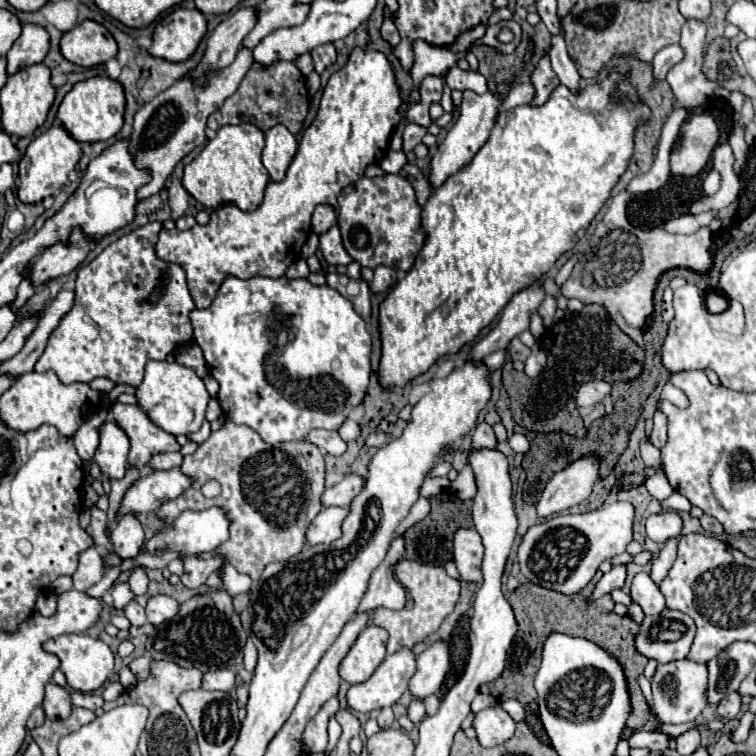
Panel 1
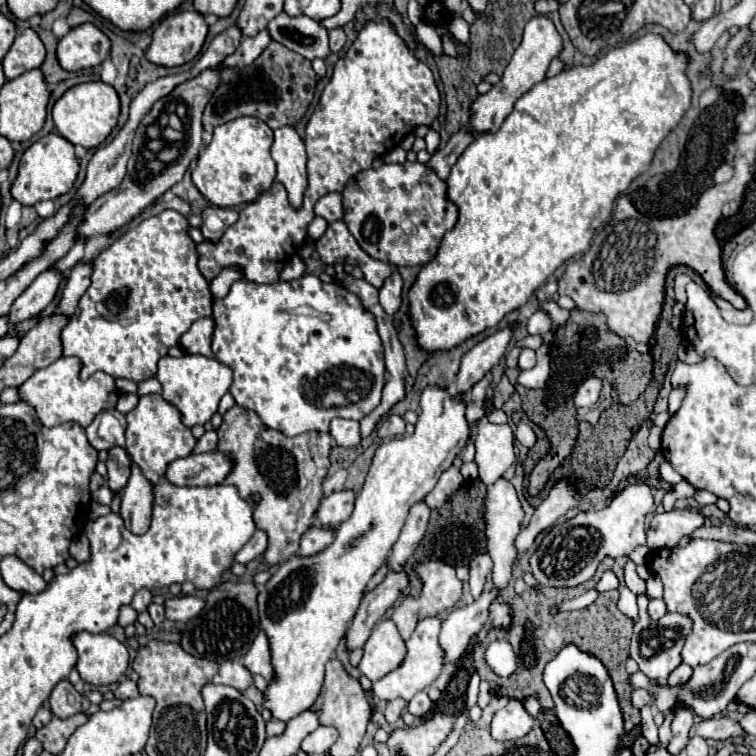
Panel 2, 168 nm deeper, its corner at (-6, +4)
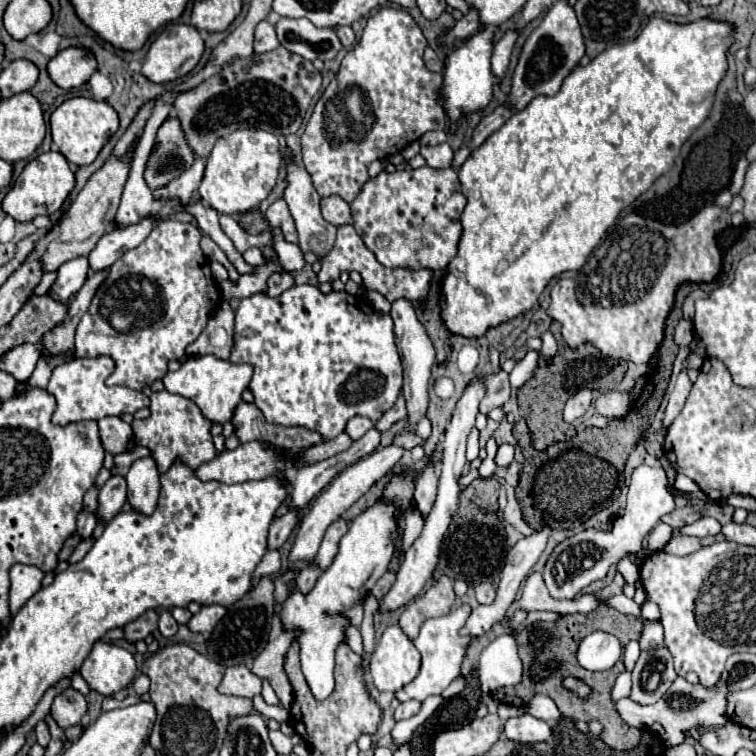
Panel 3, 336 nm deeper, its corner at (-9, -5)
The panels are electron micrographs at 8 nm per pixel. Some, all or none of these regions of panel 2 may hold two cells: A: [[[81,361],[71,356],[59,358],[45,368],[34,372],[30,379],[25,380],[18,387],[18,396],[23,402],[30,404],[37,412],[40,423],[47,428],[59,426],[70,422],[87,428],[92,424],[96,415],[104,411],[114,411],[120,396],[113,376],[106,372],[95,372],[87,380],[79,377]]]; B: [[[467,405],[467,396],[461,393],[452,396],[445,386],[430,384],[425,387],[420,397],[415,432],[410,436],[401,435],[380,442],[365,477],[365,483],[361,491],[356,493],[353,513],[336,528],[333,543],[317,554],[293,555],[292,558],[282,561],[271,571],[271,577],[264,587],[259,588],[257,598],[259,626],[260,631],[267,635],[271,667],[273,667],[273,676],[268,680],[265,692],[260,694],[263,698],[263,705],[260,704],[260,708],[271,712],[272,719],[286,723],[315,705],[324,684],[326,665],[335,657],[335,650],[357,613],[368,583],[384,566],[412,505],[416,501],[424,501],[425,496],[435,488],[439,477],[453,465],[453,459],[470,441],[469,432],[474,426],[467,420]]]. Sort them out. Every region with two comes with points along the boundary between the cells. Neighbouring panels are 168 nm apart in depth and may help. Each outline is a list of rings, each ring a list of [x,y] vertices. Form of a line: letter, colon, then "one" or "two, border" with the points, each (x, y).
A: one
B: one

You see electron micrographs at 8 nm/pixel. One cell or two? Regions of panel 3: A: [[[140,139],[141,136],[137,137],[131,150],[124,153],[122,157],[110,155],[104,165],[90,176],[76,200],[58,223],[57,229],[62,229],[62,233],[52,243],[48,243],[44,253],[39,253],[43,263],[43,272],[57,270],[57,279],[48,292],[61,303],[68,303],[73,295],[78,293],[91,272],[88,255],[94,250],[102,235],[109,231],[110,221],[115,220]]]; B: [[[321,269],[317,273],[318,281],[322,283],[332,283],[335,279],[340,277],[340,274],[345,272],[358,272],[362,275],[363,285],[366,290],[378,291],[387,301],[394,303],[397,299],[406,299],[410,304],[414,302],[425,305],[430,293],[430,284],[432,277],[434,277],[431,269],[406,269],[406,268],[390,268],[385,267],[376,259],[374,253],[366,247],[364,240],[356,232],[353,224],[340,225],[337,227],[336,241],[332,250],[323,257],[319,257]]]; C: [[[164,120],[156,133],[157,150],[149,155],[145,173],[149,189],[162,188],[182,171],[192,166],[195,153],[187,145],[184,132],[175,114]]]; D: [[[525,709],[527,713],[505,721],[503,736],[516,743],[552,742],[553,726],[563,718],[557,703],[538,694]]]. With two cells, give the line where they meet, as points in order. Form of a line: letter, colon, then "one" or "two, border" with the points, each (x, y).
A: two, border (87, 256), (82, 255), (70, 258), (56, 269)
B: one
C: one
D: two, border (527, 713), (529, 712), (533, 716), (545, 720), (552, 726)

